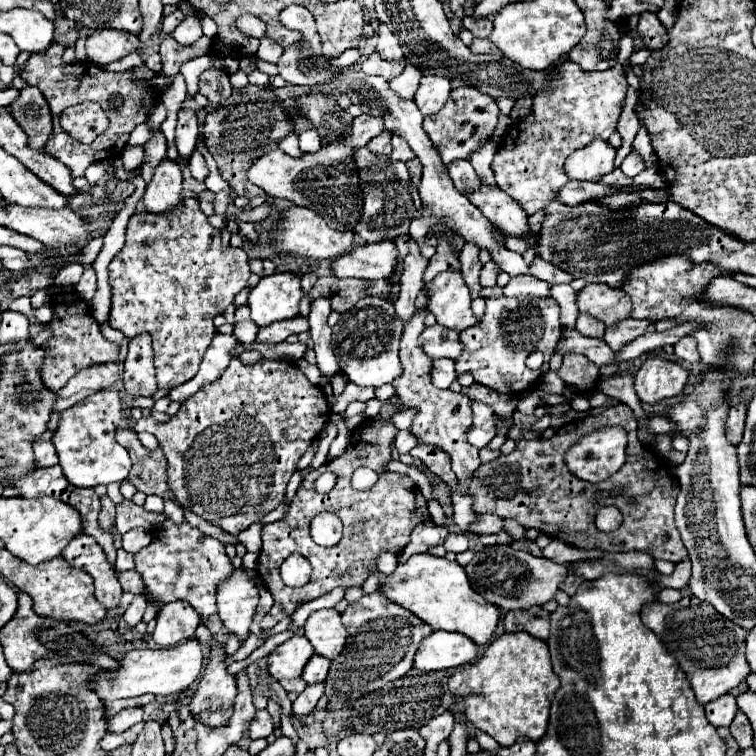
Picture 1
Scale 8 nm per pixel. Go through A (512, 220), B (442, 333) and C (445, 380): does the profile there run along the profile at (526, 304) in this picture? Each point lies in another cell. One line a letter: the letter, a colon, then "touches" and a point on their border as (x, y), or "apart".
A: apart
B: touches (462, 345)
C: touches (454, 367)

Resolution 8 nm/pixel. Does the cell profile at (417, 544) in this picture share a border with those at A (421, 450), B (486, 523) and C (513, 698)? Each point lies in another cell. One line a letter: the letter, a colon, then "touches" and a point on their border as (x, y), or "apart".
A: apart
B: apart
C: apart

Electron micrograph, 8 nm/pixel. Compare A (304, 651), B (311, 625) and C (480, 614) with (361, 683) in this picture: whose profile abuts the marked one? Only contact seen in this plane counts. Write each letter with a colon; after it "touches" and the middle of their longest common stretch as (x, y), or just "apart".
A: apart
B: touches (345, 639)
C: touches (406, 608)

